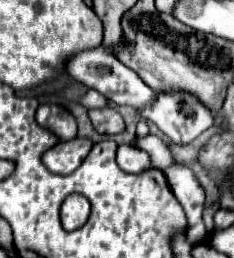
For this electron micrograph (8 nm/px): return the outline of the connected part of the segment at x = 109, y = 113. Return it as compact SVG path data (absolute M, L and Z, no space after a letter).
M101 107L101 109L89 109L87 111L93 127L99 131L99 133L105 133L105 135L115 135L115 133L121 133L125 129L123 125L123 119L121 115L113 109L113 107Z

